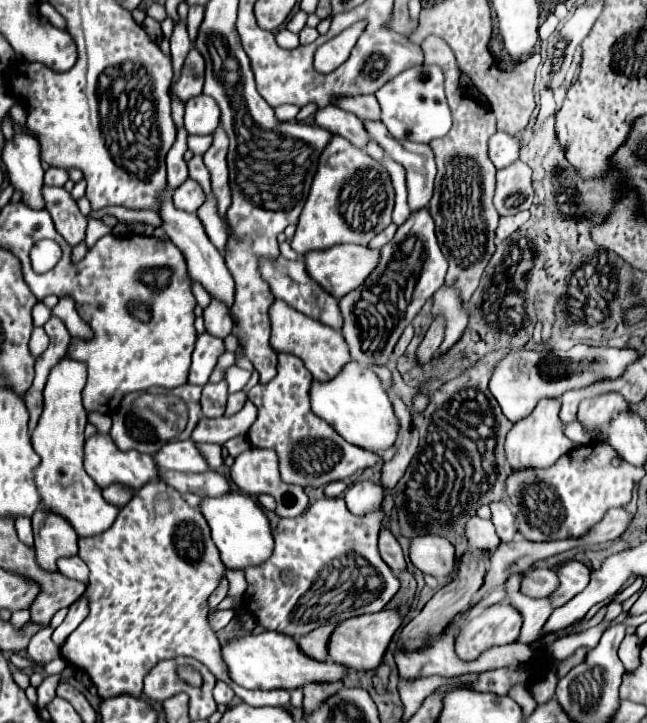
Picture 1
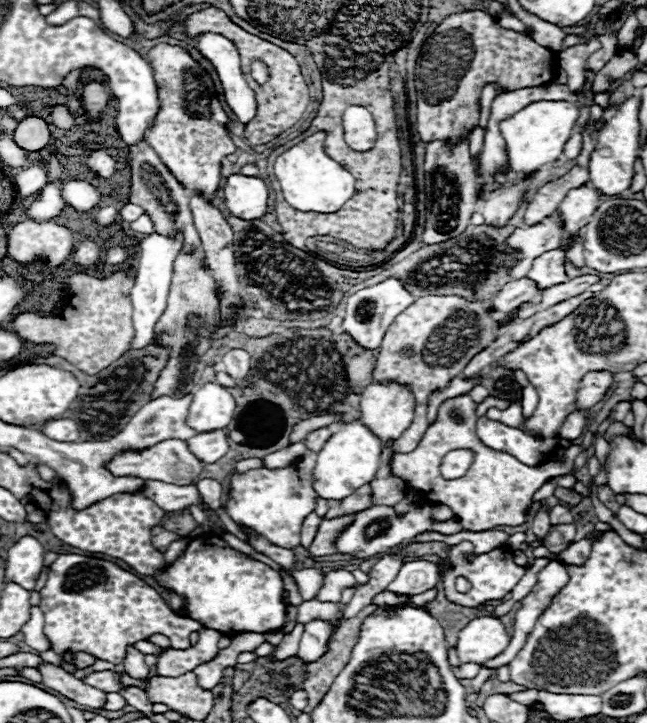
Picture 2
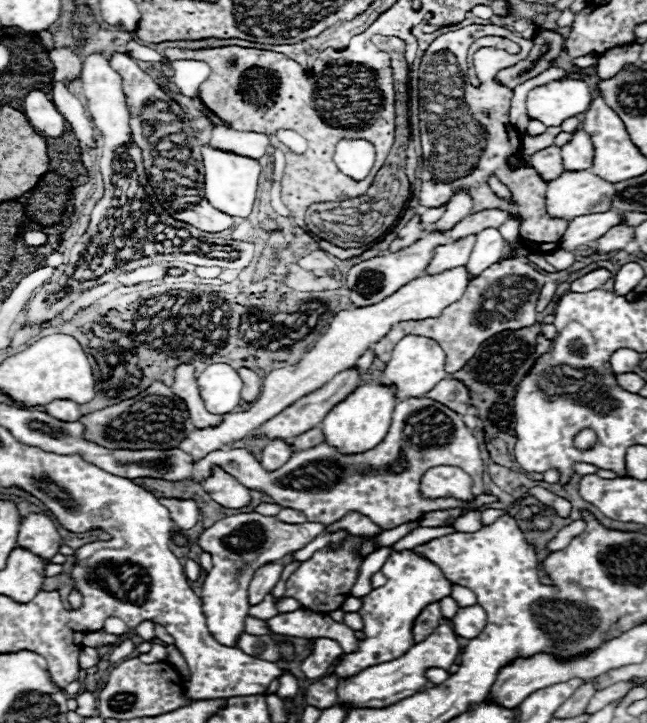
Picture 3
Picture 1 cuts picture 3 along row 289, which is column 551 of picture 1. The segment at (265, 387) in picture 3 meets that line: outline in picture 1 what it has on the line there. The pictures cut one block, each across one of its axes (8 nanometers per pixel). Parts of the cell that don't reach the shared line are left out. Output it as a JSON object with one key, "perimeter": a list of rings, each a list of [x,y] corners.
{"perimeter":[[[560,400],[538,402],[538,406],[534,408],[534,414],[530,414],[530,418],[524,418],[522,422],[516,422],[512,426],[512,430],[506,436],[506,458],[508,458],[508,466],[512,470],[548,468],[560,456],[568,454],[574,448],[574,444],[562,432],[562,422],[558,418],[558,410],[560,410]]]}

